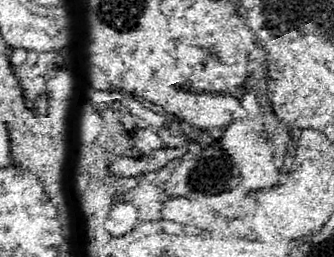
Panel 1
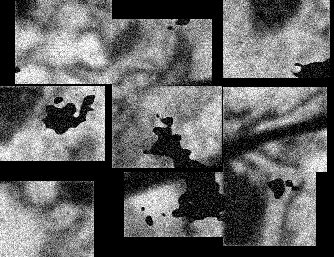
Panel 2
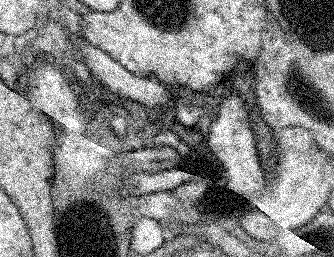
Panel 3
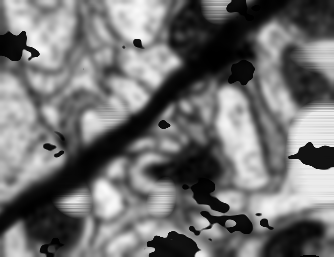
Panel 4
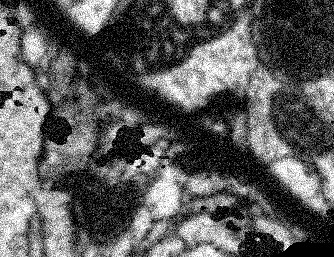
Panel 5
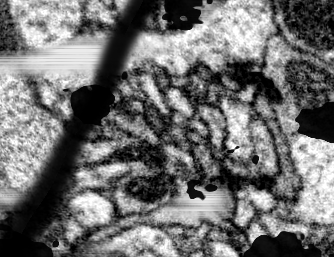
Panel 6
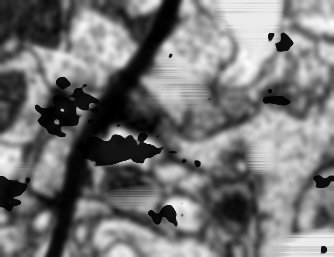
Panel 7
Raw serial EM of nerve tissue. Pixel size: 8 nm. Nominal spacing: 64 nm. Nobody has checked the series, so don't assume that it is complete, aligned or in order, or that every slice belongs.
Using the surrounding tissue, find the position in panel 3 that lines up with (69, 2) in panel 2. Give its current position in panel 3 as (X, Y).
(169, 195)

